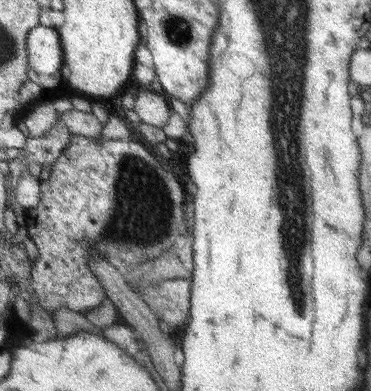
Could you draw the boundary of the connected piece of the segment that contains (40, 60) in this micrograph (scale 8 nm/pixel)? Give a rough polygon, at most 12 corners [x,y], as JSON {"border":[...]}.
{"border":[[40,24],[29,35],[31,67],[63,71],[59,33]]}

